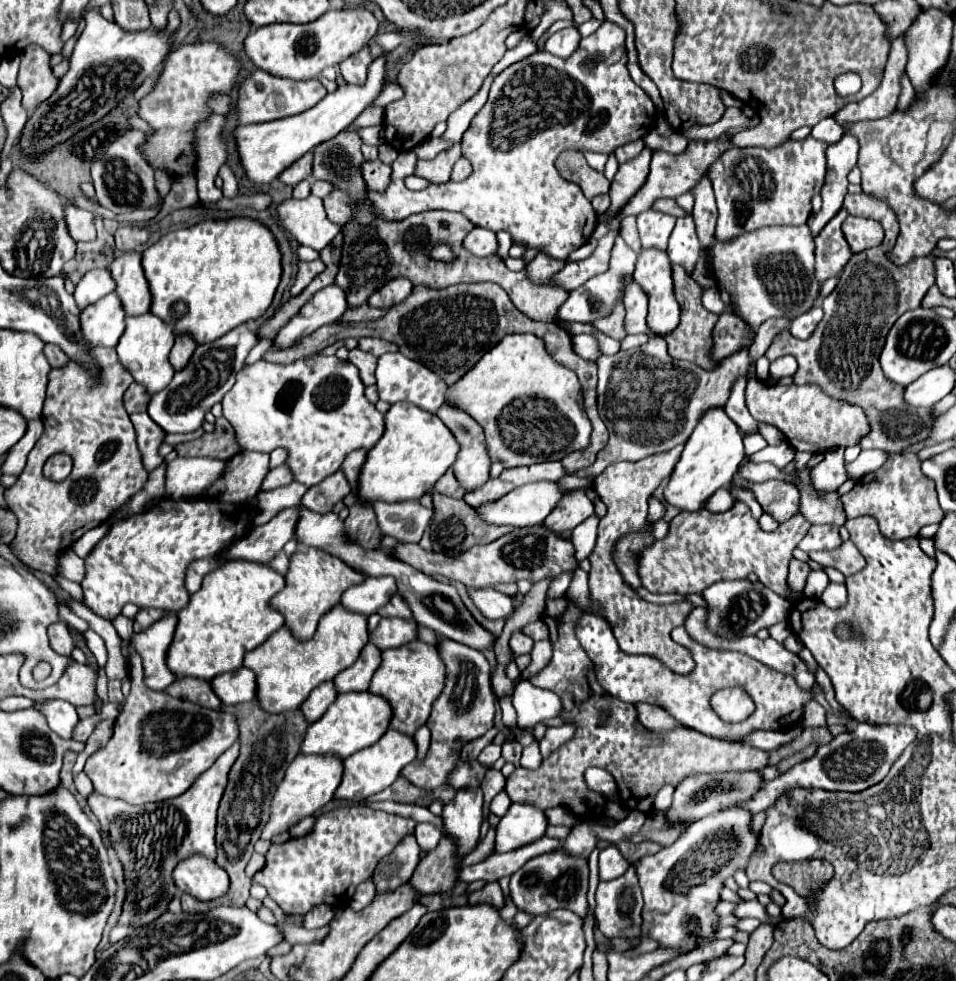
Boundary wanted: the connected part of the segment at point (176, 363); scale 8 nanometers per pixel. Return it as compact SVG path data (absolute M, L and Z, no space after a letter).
M187 335L175 339L175 345L173 345L171 355L169 355L169 363L173 365L175 371L181 371L181 369L189 363L189 359L191 359L195 347L197 347L195 341L193 341L191 337L187 337Z

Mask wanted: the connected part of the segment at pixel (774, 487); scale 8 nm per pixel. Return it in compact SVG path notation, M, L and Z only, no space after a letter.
M735 477L733 485L745 485L755 491L757 501L763 511L771 513L779 523L789 519L799 511L799 491L793 483L787 481L765 481L765 483L749 483L745 479Z

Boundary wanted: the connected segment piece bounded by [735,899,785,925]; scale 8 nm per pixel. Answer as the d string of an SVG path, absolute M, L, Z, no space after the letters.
M753 899L753 901L741 901L737 905L737 909L735 909L735 915L741 917L741 919L745 919L745 917L757 917L761 923L771 923L771 925L777 925L777 923L781 923L785 919L783 915L771 917L767 913L767 909L757 899Z

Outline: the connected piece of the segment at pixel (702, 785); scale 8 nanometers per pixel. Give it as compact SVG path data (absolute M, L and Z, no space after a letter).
M727 771L723 775L691 775L683 779L679 787L675 787L673 803L665 811L665 819L671 825L681 825L681 823L691 823L701 817L719 813L729 807L739 807L747 799L751 799L751 795L755 795L755 791L759 791L763 785L765 781L761 771Z

